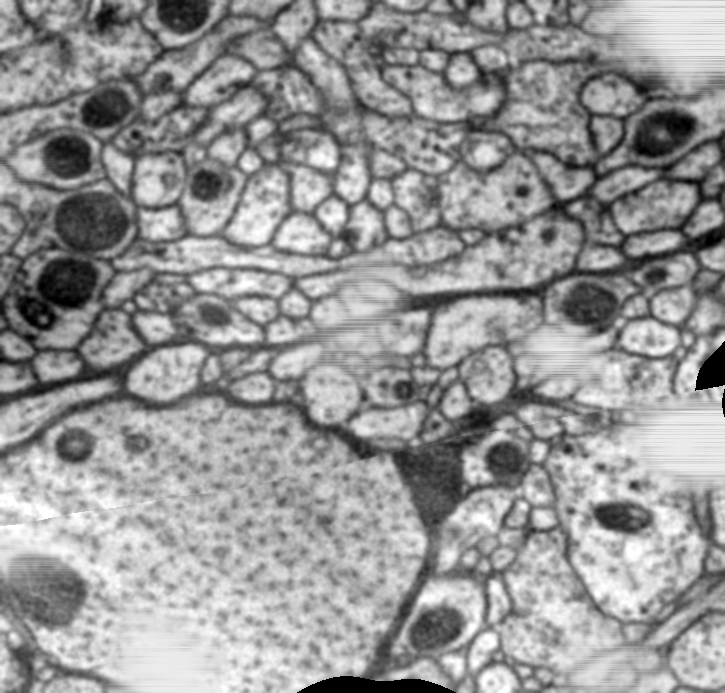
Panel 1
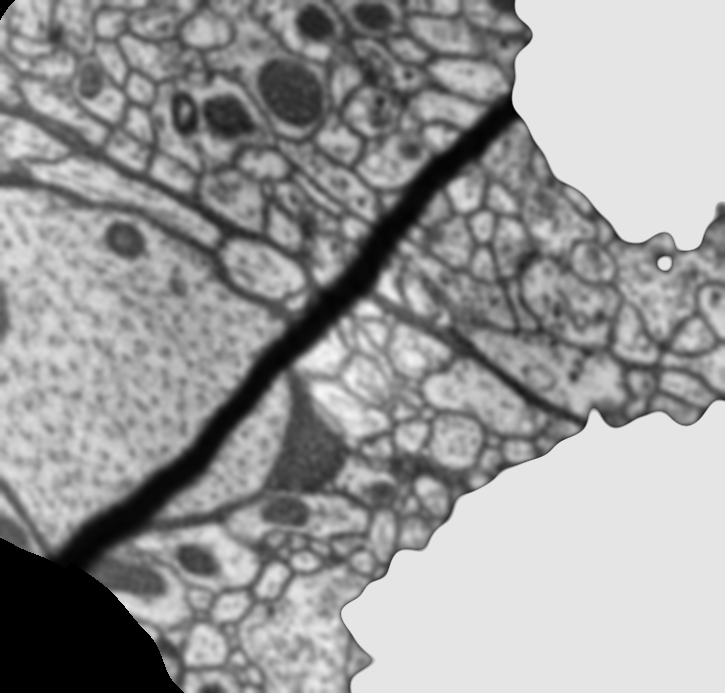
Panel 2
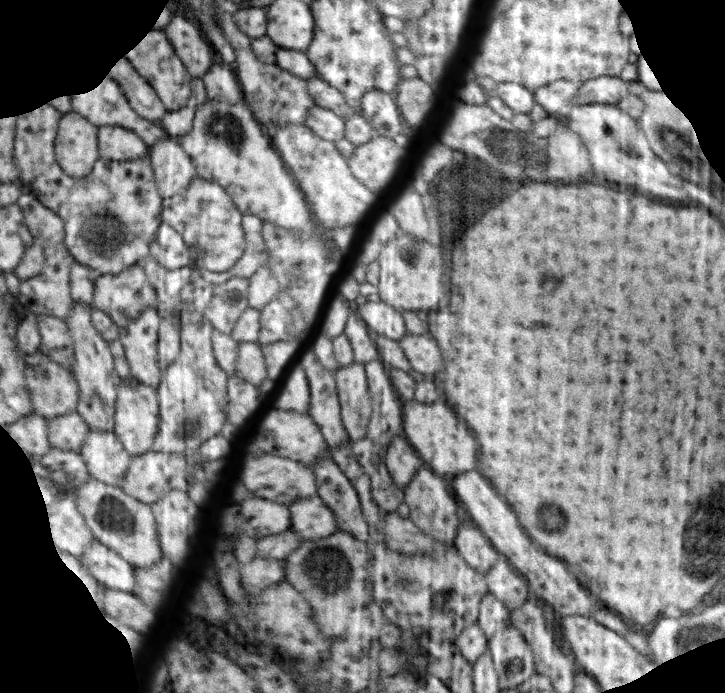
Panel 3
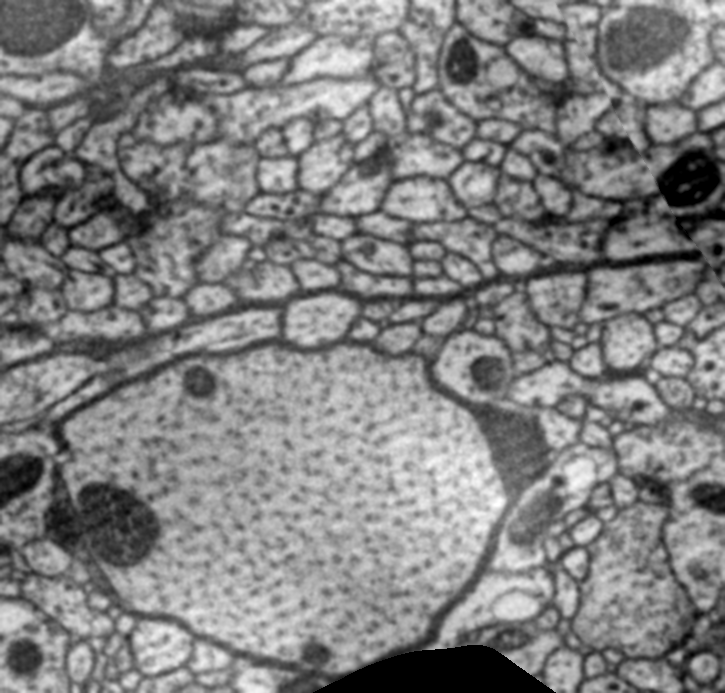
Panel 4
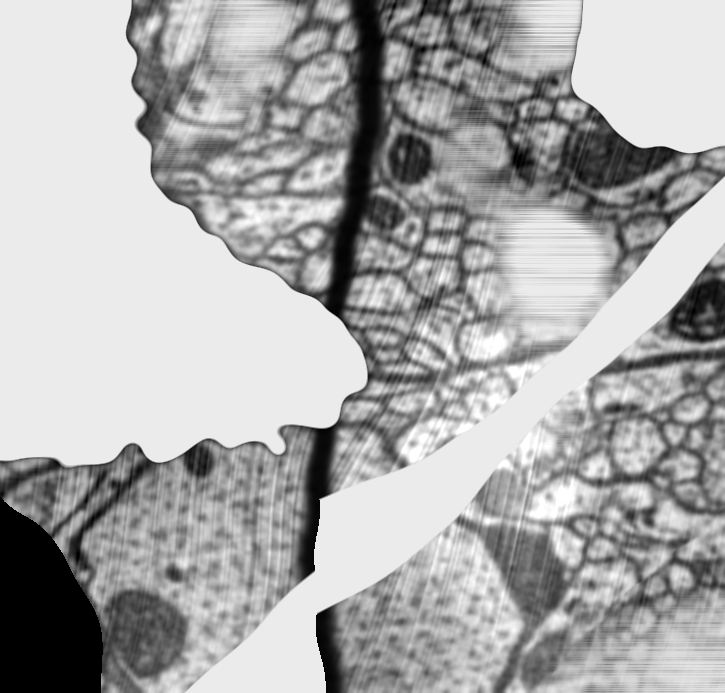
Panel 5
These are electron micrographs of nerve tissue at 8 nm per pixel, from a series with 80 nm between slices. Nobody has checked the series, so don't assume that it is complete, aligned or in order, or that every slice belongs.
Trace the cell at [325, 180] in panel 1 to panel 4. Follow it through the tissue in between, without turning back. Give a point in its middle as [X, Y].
[415, 154]

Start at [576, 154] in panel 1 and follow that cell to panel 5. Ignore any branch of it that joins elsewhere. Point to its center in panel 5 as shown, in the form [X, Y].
[624, 155]

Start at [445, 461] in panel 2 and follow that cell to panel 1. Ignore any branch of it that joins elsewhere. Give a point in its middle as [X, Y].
[491, 376]

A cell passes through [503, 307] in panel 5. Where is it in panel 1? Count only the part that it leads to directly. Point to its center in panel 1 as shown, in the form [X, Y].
[367, 229]

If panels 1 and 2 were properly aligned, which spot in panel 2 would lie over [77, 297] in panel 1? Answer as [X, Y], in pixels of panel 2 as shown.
[227, 134]

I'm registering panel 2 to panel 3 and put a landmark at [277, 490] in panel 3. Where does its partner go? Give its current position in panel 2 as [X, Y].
[376, 149]

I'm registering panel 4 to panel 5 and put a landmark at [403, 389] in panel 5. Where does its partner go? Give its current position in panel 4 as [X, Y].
[442, 309]

